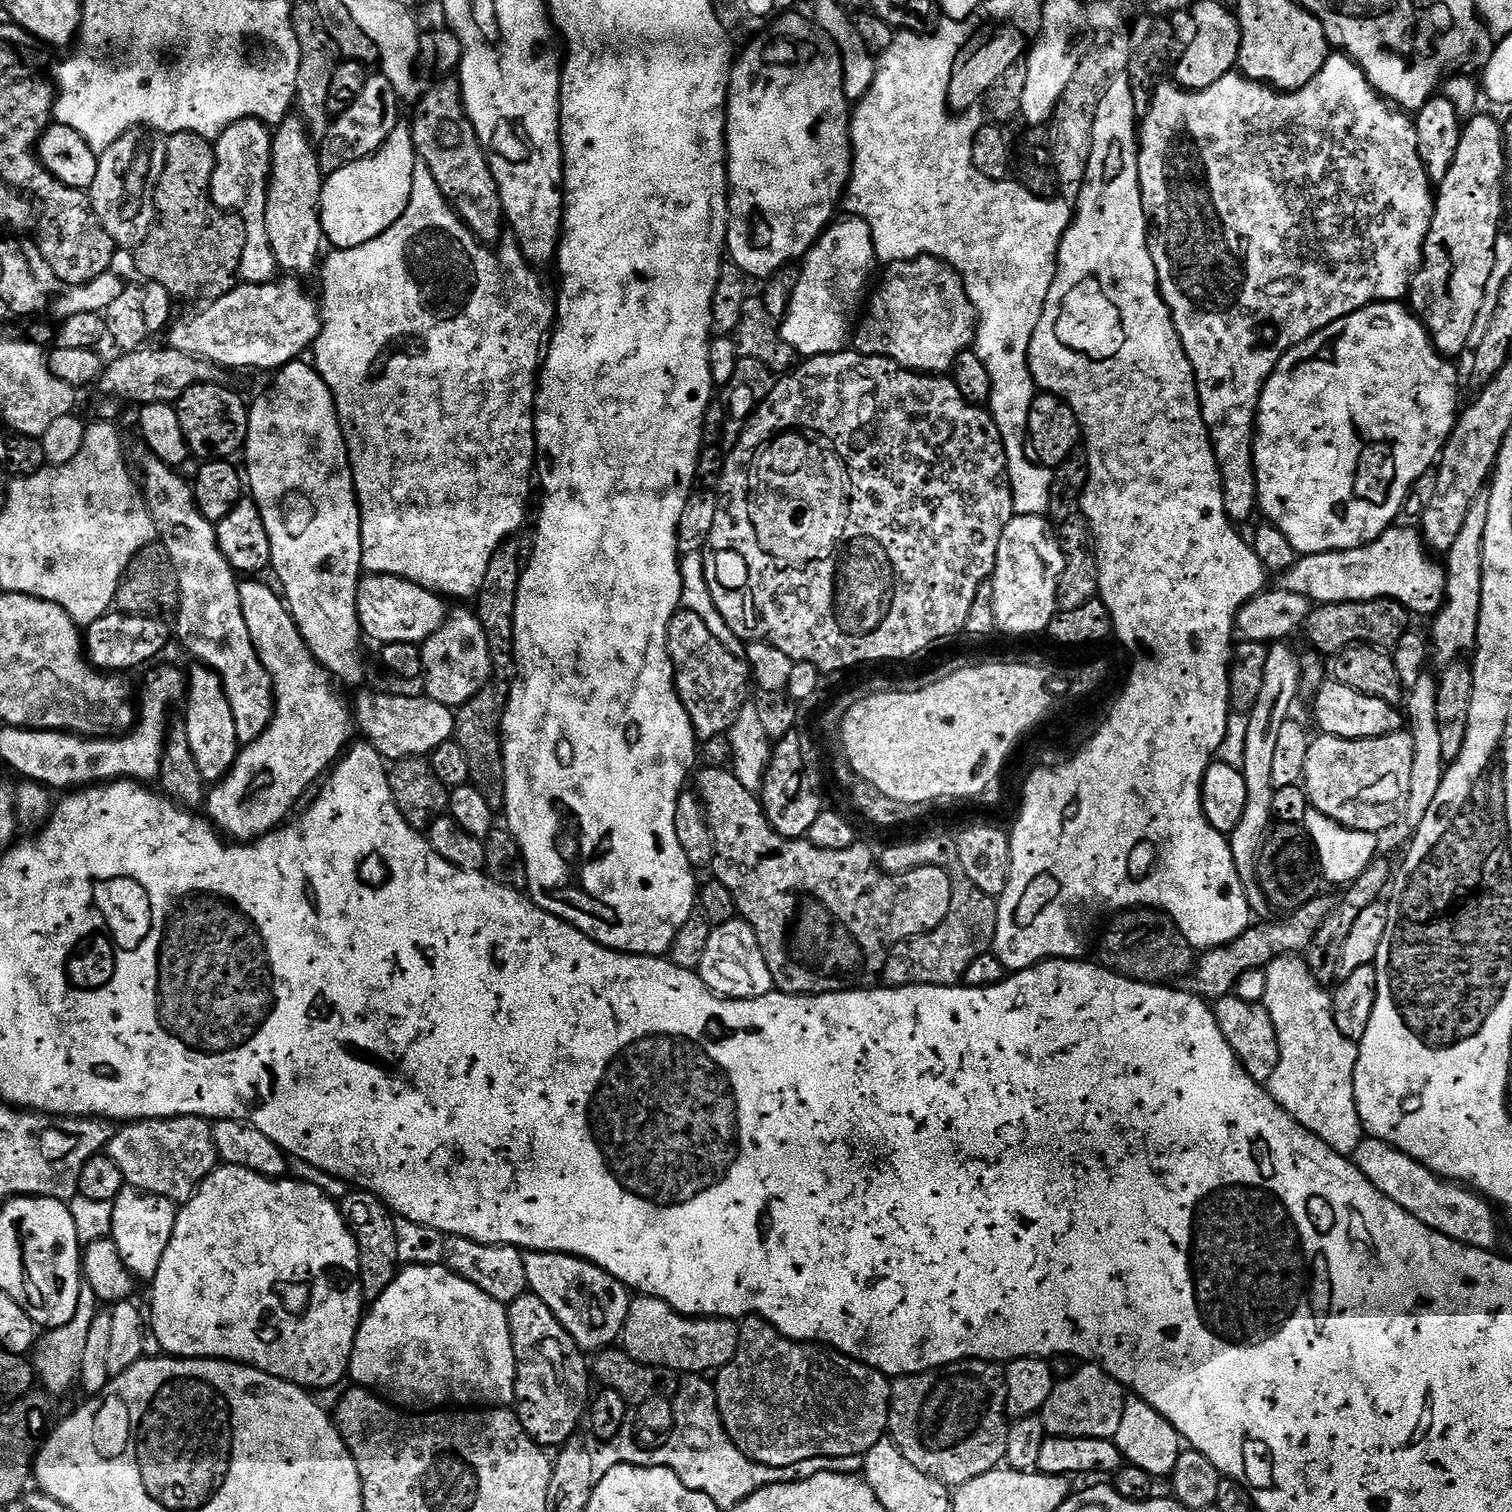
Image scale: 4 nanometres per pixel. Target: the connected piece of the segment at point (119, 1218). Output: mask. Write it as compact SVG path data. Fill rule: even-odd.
M126 1186L116 1195L112 1205L114 1218L110 1238L118 1246L118 1254L122 1254L126 1270L130 1270L137 1281L151 1282L158 1274L158 1266L162 1266L162 1254L166 1254L166 1246L170 1246L170 1234L174 1234L178 1211L177 1204L161 1196L152 1196L149 1192L140 1192Z

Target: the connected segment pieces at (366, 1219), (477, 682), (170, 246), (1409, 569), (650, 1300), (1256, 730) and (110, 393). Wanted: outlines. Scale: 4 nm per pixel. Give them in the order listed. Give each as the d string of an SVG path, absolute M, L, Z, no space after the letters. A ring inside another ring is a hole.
M352 1190L339 1201L340 1213L352 1231L358 1246L360 1259L360 1286L364 1289L365 1301L377 1300L384 1293L386 1286L394 1282L396 1273L402 1265L398 1258L398 1234L396 1233L397 1217L391 1208L371 1190Z
M471 607L449 611L444 625L422 645L423 691L429 700L453 710L468 704L493 675L492 655L482 630L482 622Z
M173 132L167 137L168 157L162 178L156 187L156 223L142 244L134 250L136 268L147 283L166 286L177 301L204 300L211 302L235 288L240 270L242 250L246 250L246 226L239 216L221 212L210 203L212 175L216 165L216 150L209 141L193 132Z
M1390 526L1374 542L1359 544L1350 550L1300 556L1292 568L1282 574L1283 591L1302 594L1313 605L1362 602L1363 600L1396 600L1409 613L1435 617L1444 604L1448 573L1426 547L1421 533L1412 528Z
M643 1294L637 1295L635 1299L628 1305L628 1317L624 1323L624 1330L622 1333L622 1348L628 1353L630 1358L634 1358L643 1364L650 1364L654 1368L667 1370L672 1374L680 1374L676 1372L709 1372L715 1373L721 1368L725 1368L728 1363L734 1358L734 1354L738 1350L738 1342L740 1341L740 1325L734 1320L722 1320L719 1318L697 1318L694 1316L681 1316L679 1312L674 1312L666 1302L662 1302L656 1296L645 1296Z
M1273 642L1267 645L1266 654L1266 682L1262 682L1262 691L1258 693L1258 702L1254 702L1252 711L1247 713L1249 725L1247 727L1245 757L1240 771L1246 778L1246 810L1242 810L1242 818L1238 818L1238 826L1228 836L1230 854L1234 858L1234 866L1238 870L1238 878L1246 890L1248 904L1257 917L1269 915L1270 905L1260 888L1256 877L1256 867L1260 857L1260 846L1269 827L1270 810L1274 806L1274 749L1278 742L1278 729L1282 722L1286 722L1293 715L1292 703L1300 690L1300 656L1294 654L1286 642Z
M145 346L138 351L121 353L116 360L110 360L96 383L97 390L102 392L100 394L106 398L128 400L136 403L136 406L174 404L194 384L224 384L227 381L227 369L210 360L167 346L151 348Z

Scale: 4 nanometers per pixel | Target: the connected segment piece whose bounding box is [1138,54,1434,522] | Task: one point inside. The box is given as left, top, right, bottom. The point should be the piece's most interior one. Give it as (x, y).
(1271, 214)

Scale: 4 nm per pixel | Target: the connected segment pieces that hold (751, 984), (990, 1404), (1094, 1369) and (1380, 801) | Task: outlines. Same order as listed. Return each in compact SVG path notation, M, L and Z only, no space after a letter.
M739 918L713 927L710 942L706 942L706 954L702 954L698 975L711 992L730 1000L762 998L774 988L770 966L766 966L766 958L762 958L762 946L758 946L758 938L751 926Z
M959 1360L935 1371L919 1372L913 1376L897 1376L891 1381L890 1410L887 1435L902 1450L902 1458L922 1470L930 1478L955 1490L1005 1463L1008 1437L1008 1391L1004 1381L1005 1369L990 1360Z
M1080 1366L1071 1376L1053 1387L1042 1409L1044 1430L1048 1436L1085 1436L1112 1440L1122 1422L1125 1389L1111 1374L1099 1366Z
M1406 730L1369 740L1343 740L1317 735L1309 743L1302 787L1308 803L1326 818L1359 832L1383 834L1390 806L1399 809L1408 798L1414 742Z

